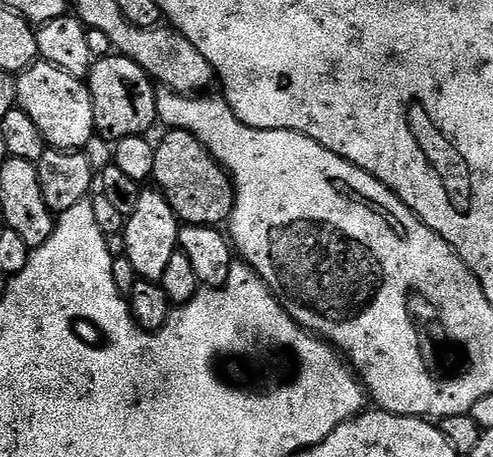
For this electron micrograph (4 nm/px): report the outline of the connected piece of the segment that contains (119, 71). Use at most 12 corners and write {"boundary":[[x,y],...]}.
{"boundary":[[96,60],[86,83],[99,139],[151,133],[158,88],[138,62]]}

